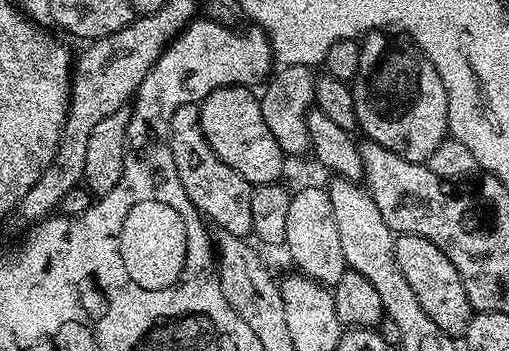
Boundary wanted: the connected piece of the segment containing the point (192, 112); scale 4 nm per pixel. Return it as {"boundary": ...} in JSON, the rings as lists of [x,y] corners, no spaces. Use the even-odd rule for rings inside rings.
{"boundary":[[[196,103],[181,104],[177,112],[173,112],[173,120],[169,123],[169,144],[181,188],[185,188],[195,209],[212,227],[215,225],[233,236],[247,238],[253,231],[253,187],[240,174],[233,172],[229,164],[221,161],[217,152],[213,152],[209,140],[205,140],[205,132],[201,132],[201,116]]]}

